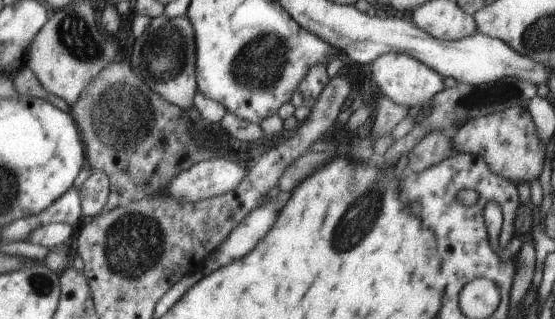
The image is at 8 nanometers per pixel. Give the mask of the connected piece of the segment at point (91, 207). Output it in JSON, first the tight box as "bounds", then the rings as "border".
{"bounds":[79,171,111,220],"border":[[[93,171],[79,191],[84,219],[90,220],[105,210],[109,192],[111,188],[107,174],[102,171]]]}

